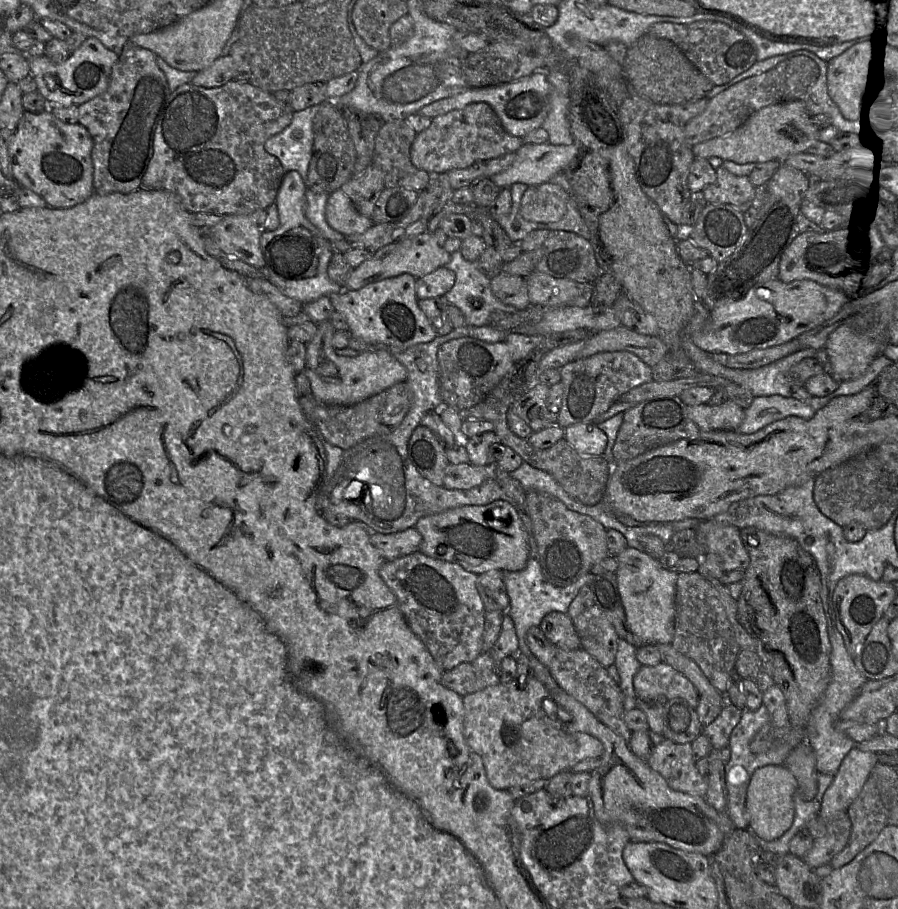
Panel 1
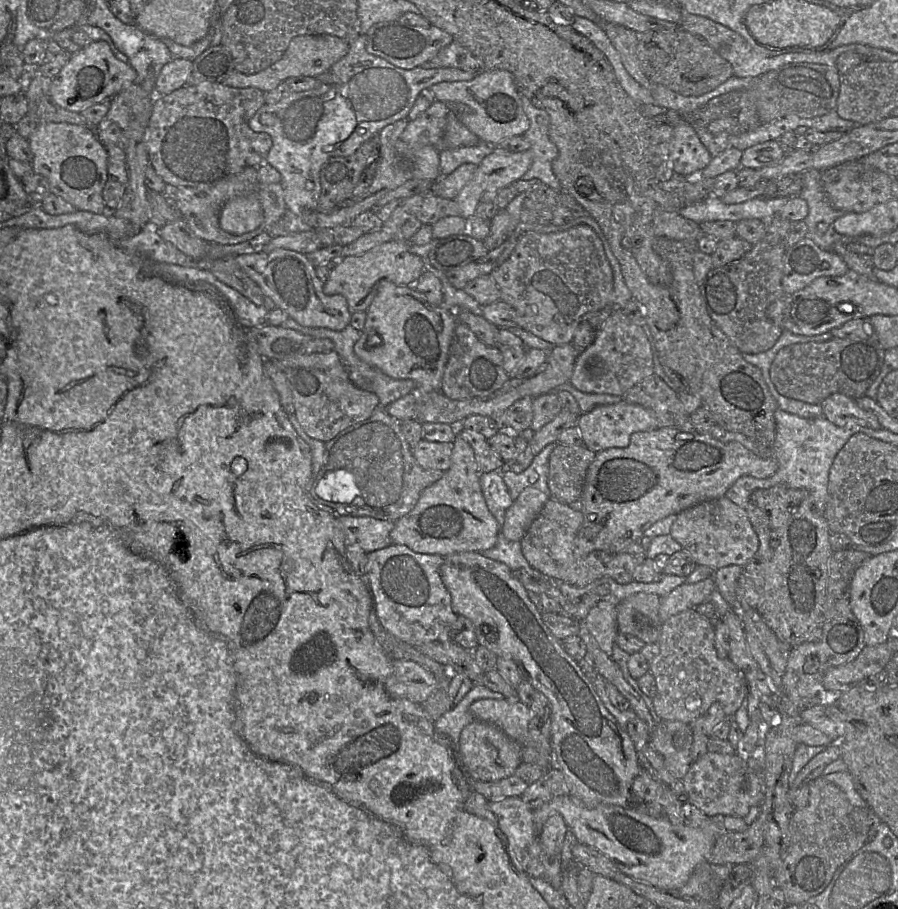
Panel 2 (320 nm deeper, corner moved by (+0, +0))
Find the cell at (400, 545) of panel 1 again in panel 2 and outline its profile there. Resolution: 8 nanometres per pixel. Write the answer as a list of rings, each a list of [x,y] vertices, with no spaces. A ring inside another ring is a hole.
[[[337,516],[348,546],[359,547],[369,554],[391,545],[390,532],[395,522],[372,517]]]

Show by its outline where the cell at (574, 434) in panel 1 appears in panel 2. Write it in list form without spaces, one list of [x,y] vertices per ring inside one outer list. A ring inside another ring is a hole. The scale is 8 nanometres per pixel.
[[[624,400],[616,404],[597,406],[588,413],[581,413],[576,427],[582,436],[584,446],[594,453],[609,448],[625,448],[633,433],[659,428],[656,418],[649,410]]]

